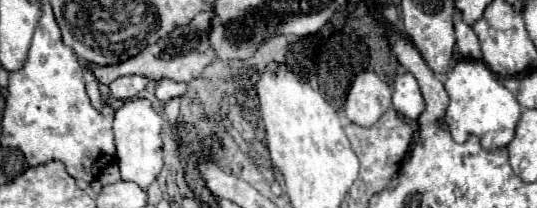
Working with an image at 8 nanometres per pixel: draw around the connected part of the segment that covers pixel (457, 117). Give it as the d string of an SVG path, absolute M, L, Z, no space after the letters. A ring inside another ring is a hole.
M457 62L445 76L445 90L449 94L449 106L443 122L455 142L465 142L469 134L475 134L485 150L497 150L513 140L515 126L521 118L521 106L483 62Z

